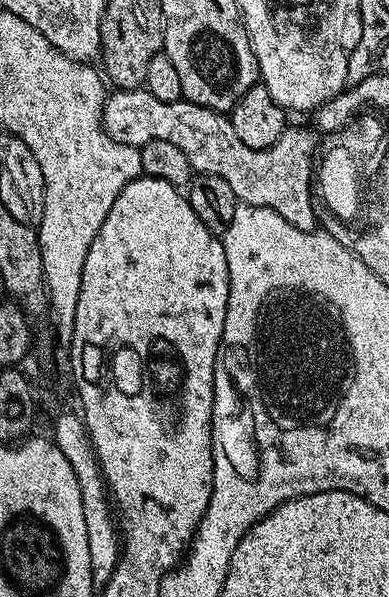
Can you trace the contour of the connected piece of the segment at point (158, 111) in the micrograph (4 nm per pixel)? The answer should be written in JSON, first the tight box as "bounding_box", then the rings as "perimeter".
{"bounding_box":[102,87,246,200],"perimeter":[[[142,87],[134,90],[115,88],[103,103],[102,122],[113,140],[131,147],[141,148],[150,141],[167,141],[179,146],[193,172],[222,177],[230,184],[237,200],[242,196],[242,147],[246,145],[239,140],[225,114],[183,99],[160,101]]]}

